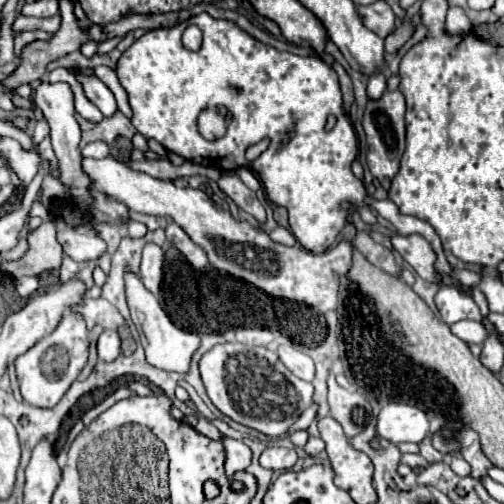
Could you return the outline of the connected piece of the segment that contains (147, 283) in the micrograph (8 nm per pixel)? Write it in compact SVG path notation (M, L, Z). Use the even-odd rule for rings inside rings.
M148 243L142 253L142 263L140 263L140 279L144 287L152 293L160 291L160 281L162 281L162 259L164 259L164 249Z

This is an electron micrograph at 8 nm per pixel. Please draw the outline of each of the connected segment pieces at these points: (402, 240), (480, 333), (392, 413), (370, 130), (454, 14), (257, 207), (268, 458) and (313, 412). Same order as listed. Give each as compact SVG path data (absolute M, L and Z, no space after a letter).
M392 235L392 247L394 251L398 251L402 255L402 259L412 265L416 269L416 273L426 279L426 281L434 281L440 283L434 271L434 251L430 249L428 241L420 235Z
M458 321L450 329L456 337L460 337L464 343L470 343L470 345L474 345L474 343L482 345L486 341L486 335L490 335L486 325L482 325L478 321Z
M388 403L380 409L376 421L378 437L390 443L420 443L430 433L430 423L424 411L404 403Z
M384 91L380 99L368 99L362 127L366 131L368 143L368 167L370 173L380 181L384 189L390 187L390 181L400 171L400 157L404 153L404 139L406 139L406 123L404 123L404 95L400 91Z
M450 5L448 9L448 17L446 17L446 31L452 35L460 35L460 33L470 33L470 19L466 17L464 9L458 5Z
M234 171L234 175L222 175L218 179L218 187L220 191L230 197L240 209L244 209L246 213L250 213L260 225L266 223L266 213L264 213L264 207L262 203L256 199L256 193L250 191L238 177L238 173Z
M266 447L264 453L260 455L260 465L264 469L272 469L272 471L286 471L286 469L294 467L296 459L298 459L298 455L294 449Z
M312 403L300 417L298 417L298 421L292 425L292 429L290 429L290 433L292 431L296 431L296 429L306 429L314 419L318 417L318 403Z

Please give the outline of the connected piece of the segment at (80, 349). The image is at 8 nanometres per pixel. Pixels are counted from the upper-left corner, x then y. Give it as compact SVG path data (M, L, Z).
M66 311L66 315L62 315L62 323L58 323L58 327L50 335L46 335L46 339L40 339L34 347L30 347L30 351L26 351L16 359L16 375L24 401L34 407L54 407L68 391L72 381L78 377L86 361L88 361L86 321L80 313Z

